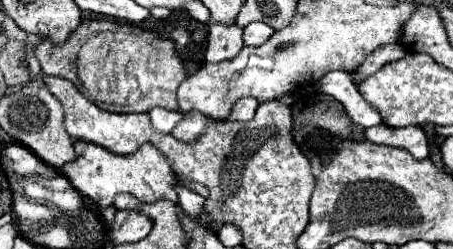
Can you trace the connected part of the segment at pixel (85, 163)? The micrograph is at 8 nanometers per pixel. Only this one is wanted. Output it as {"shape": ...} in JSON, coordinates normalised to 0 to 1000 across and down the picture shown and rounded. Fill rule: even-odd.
{"shape":[[[166,566],[166,647],[135,671],[135,695],[161,735],[161,751],[210,807],[219,831],[245,831],[258,775],[285,775],[316,815],[342,815],[351,799],[391,807],[391,711],[377,687],[369,639],[342,582],[316,574],[307,606],[285,622],[263,622],[249,606],[232,606],[210,574]]]}

